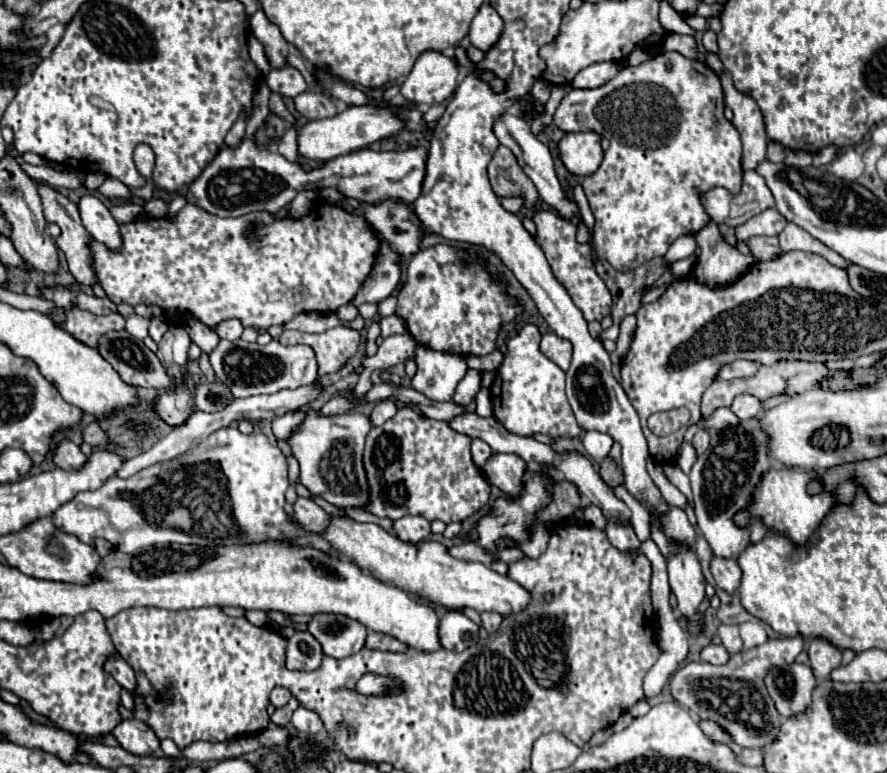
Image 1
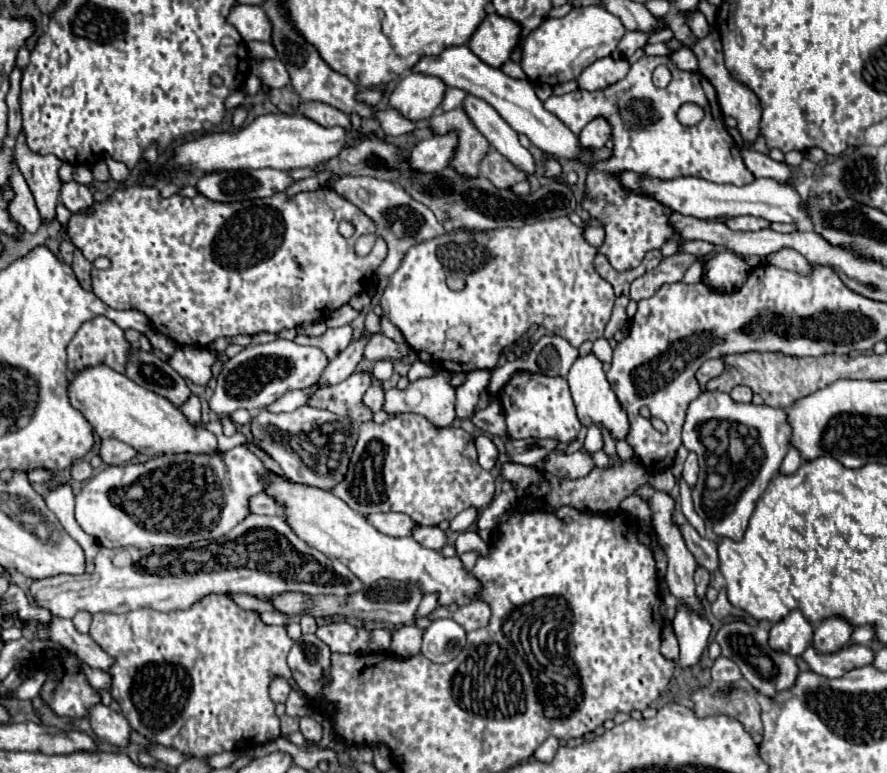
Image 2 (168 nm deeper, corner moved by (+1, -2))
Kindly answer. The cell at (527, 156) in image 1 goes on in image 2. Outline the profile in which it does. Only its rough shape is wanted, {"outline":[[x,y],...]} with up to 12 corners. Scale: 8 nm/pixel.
{"outline":[[464,97],[476,129],[524,173],[536,173],[518,133],[484,99]]}

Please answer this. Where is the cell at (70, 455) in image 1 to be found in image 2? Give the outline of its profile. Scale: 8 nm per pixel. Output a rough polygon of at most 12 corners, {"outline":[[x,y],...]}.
{"outline":[[80,461],[72,467],[74,481],[86,481],[92,475],[88,461]]}

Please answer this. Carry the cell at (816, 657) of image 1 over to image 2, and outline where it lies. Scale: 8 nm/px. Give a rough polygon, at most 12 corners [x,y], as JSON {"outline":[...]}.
{"outline":[[828,617],[814,629],[818,653],[848,643],[854,627],[844,617]]}

